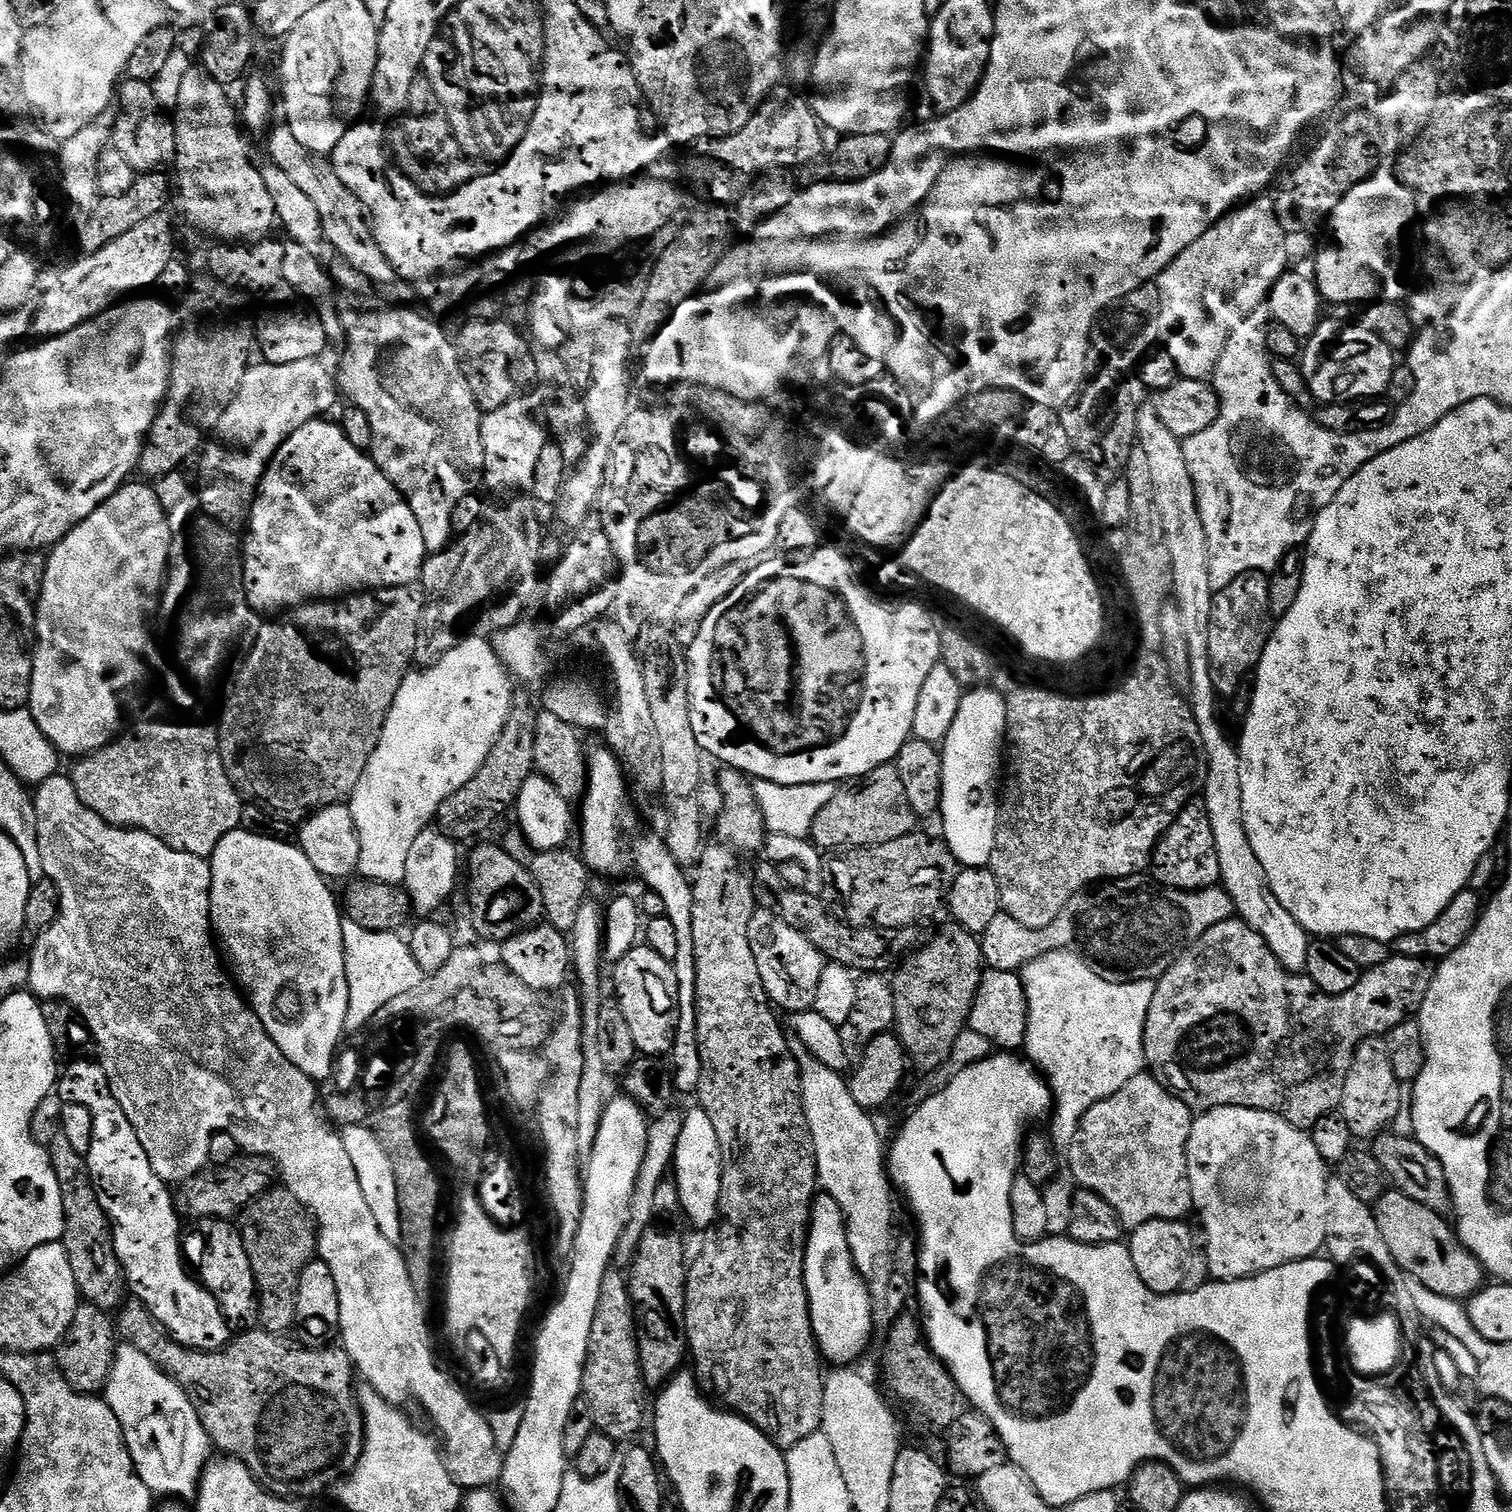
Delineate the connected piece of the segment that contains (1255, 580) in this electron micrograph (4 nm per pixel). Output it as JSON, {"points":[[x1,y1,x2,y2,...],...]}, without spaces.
{"points":[[1247,572,1230,586,1212,597,1210,610,1210,678,1221,697,1232,696,1244,675,1255,673,1262,654,1272,637,1274,617,1270,610,1270,586,1272,581,1267,572]]}

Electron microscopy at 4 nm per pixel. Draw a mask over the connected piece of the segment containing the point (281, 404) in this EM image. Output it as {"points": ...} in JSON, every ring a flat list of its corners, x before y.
{"points":[[302,359,286,364,259,363,249,365,239,390,201,451,200,500,183,471,171,472,155,481,156,497,174,534,183,533,197,519,200,504,209,519,227,524,241,521,282,442,306,422,325,417,335,406,336,396,338,400,338,386,321,359]]}

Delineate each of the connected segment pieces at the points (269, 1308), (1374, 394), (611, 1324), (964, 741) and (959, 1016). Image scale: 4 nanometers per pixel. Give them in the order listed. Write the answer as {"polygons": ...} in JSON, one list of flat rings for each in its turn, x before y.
{"polygons":[[[283,1186,273,1187,249,1204,242,1212,243,1218,239,1229,260,1295,260,1328,287,1333,296,1322,298,1278,318,1252,318,1229,308,1209]],[[1321,322,1314,335,1307,337,1302,348,1304,380,1312,392,1313,399,1325,405,1383,397,1390,386,1390,374,1394,374,1398,363,1397,357,1392,357,1395,356,1394,350,1386,346,1386,342,1378,338,1378,334,1370,334,1370,330,1362,330,1359,326,1332,327,1336,328,1327,328,1327,323]],[[610,1270,602,1282,602,1294,598,1294,598,1310,594,1310,594,1326,590,1326,588,1361,584,1364,584,1386,582,1399,590,1406,590,1414,596,1423,596,1431,606,1434,611,1440,623,1442,640,1432,644,1424,644,1395,650,1389,644,1382,640,1369,640,1355,636,1341,636,1313,628,1293,628,1282,616,1270]],[[981,686,965,691,960,697,958,714,954,714,954,726,942,742,942,798,938,820,944,823,942,839,954,854,957,865,965,868,986,868,991,865,994,854,994,838,998,830,1002,792,995,788,996,779,1001,779,1002,765,1006,760,1006,722,1007,699,992,689,992,686]],[[951,927,945,932,938,933,924,949,921,947,919,950,913,951,895,969,894,975,891,977,894,990,894,1010,896,1011,894,1032,899,1036,904,1049,907,1050,909,1061,915,1067,917,1064,920,1070,931,1070,948,1061,958,1034,962,1034,968,1028,968,1015,974,1006,980,979,986,971,979,939,965,928]]]}

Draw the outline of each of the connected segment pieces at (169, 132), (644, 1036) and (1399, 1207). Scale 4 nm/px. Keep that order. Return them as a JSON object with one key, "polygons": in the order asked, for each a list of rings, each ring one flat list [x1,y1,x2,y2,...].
{"polygons":[[[125,79,118,88,118,104,119,100,120,117,110,128,111,147,116,148,126,162,130,162,137,174,163,169,163,164,171,165,176,158,176,129,173,121,164,117,167,115,154,98,151,83]],[[646,946,631,948,621,960,615,961,616,993,626,1022,634,1033,634,1046,644,1058,664,1058,674,1046,674,1034,678,1026,678,978,672,969,672,961,654,954]],[[1395,1190,1388,1191,1377,1200,1374,1211,1378,1230,1405,1277,1422,1282,1426,1290,1434,1290,1434,1294,1442,1294,1442,1298,1461,1302,1469,1301,1485,1287,1484,1267,1472,1257,1471,1250,1460,1241,1453,1225,1445,1217]]]}

